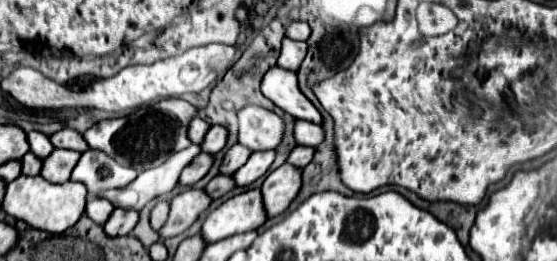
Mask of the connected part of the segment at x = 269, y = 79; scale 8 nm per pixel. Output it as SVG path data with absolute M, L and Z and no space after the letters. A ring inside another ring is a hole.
M271 67L261 81L261 93L295 119L305 119L319 125L323 121L317 107L299 91L297 73Z

